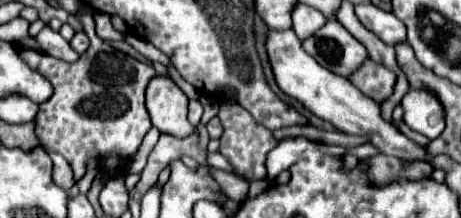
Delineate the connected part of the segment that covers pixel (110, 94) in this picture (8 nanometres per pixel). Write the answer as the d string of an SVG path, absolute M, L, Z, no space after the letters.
M86 19L86 35L90 37L90 47L76 63L56 59L42 51L18 51L20 57L54 87L52 97L40 103L40 111L34 119L36 137L48 153L54 151L66 157L76 181L86 173L90 159L110 155L120 161L134 159L144 135L152 127L144 105L144 89L152 75L156 75L152 65L140 63L102 41L94 31L94 19Z

